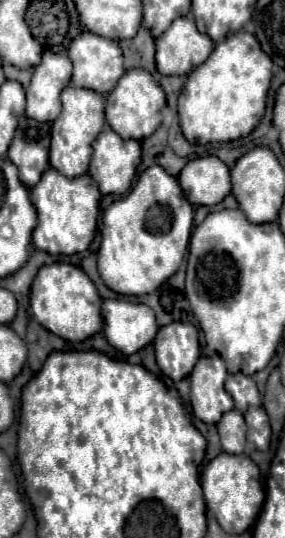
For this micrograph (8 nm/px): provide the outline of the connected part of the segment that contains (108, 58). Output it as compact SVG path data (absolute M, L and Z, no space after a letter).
M82 31L80 37L76 37L76 41L72 41L72 45L68 47L68 57L74 63L74 71L72 71L72 85L74 87L84 87L84 89L92 89L96 93L110 93L116 87L116 81L122 77L124 73L124 59L122 59L122 49L116 41L94 35L90 31Z

